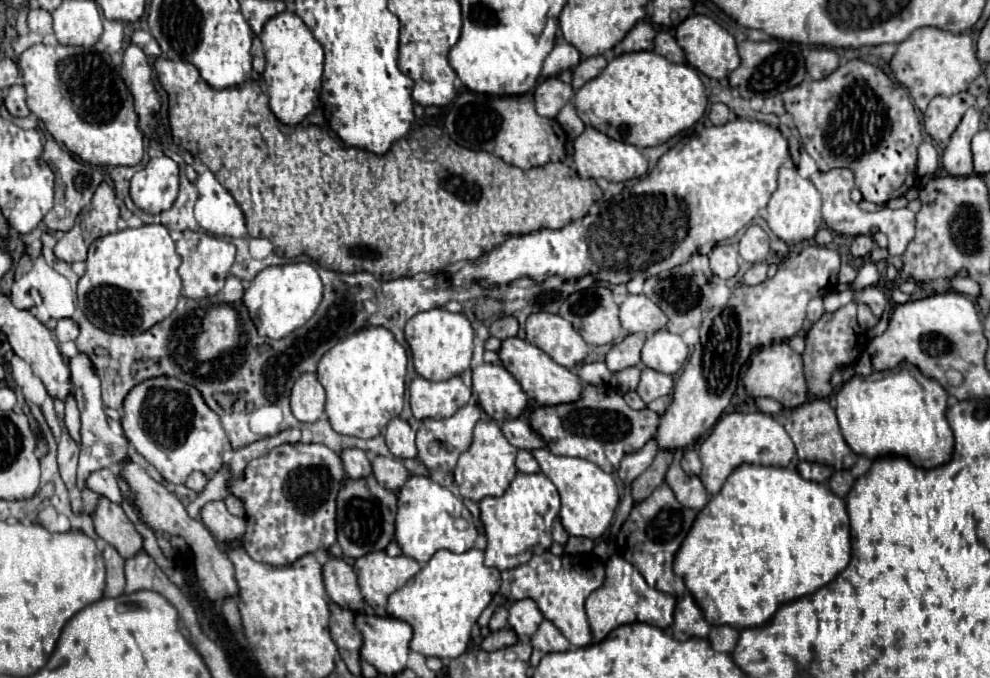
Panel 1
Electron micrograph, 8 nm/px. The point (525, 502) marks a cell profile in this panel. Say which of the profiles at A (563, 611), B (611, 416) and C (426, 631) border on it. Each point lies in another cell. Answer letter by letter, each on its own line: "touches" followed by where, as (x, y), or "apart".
A: touches (525, 562)
B: apart
C: touches (488, 566)

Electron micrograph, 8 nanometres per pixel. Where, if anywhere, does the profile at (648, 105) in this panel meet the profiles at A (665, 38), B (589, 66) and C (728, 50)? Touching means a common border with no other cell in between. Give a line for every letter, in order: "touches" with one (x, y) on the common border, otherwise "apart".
A: touches (667, 58)
B: touches (593, 77)
C: touches (693, 67)

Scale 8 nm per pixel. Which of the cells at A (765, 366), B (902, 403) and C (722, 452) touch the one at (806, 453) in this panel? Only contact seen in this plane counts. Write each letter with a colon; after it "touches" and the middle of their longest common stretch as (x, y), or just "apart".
A: touches (797, 406)
B: touches (840, 431)
C: touches (789, 436)

